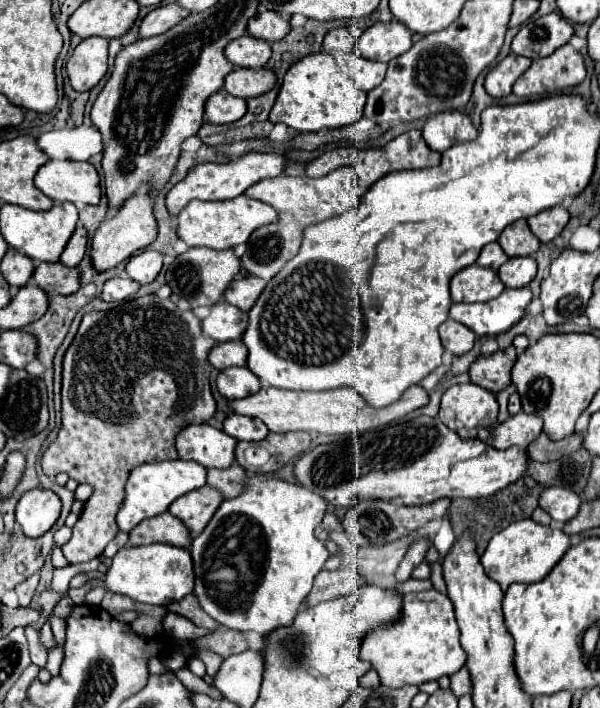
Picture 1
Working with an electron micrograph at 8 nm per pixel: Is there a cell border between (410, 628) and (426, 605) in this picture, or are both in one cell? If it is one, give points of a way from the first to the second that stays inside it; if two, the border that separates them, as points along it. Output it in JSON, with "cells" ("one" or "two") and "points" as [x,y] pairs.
{"cells":"one","points":[[416,616]]}

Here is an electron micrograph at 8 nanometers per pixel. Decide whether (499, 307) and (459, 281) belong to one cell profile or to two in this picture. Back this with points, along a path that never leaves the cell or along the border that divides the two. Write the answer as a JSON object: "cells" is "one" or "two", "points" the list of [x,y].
{"cells":"two","points":[[453,303],[489,302],[490,300],[493,300],[494,298],[500,296],[500,294],[502,294],[502,292],[505,290],[505,288]]}

